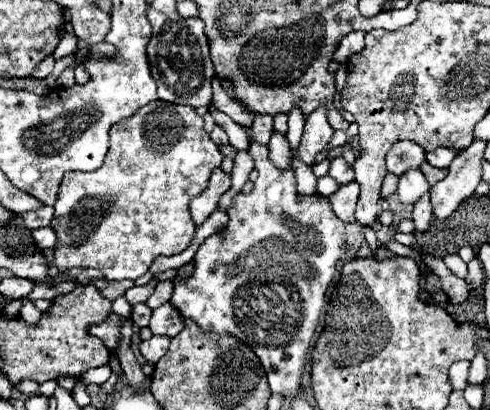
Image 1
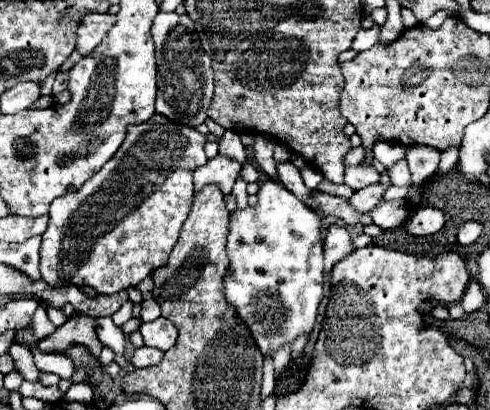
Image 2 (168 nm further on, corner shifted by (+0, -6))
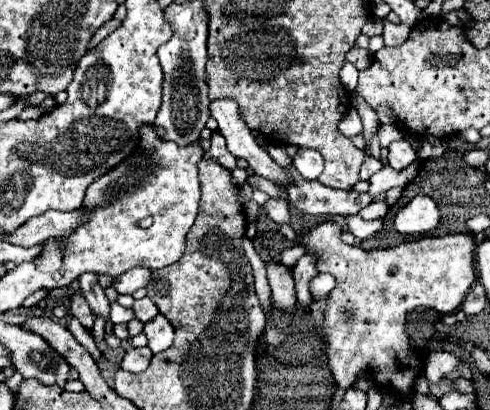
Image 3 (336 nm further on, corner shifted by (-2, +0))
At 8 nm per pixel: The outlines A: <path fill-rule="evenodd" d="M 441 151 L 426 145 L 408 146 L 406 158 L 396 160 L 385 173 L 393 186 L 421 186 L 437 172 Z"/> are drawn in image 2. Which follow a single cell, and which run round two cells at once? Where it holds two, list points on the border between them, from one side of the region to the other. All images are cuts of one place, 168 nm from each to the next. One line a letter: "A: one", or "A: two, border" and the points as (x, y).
A: two, border (406, 158), (409, 172), (412, 185)

